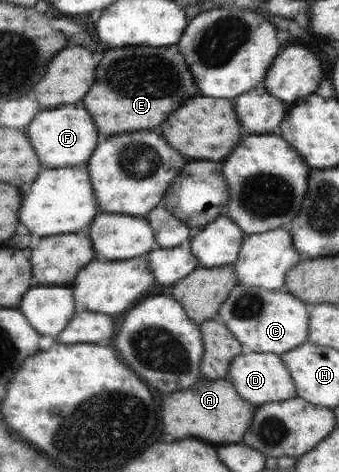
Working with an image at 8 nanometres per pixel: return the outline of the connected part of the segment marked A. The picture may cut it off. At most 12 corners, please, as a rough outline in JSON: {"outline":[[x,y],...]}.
{"outline":[[223,378],[161,397],[163,433],[241,443],[254,406]]}

